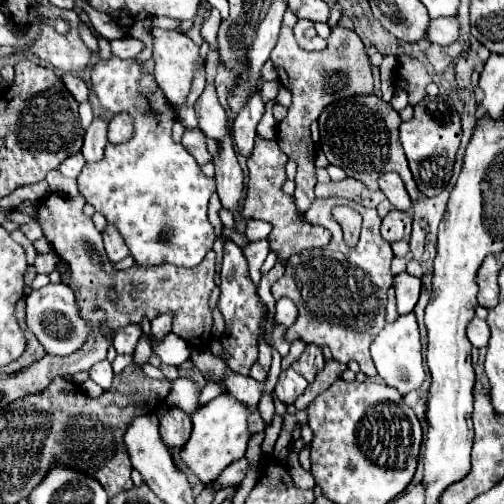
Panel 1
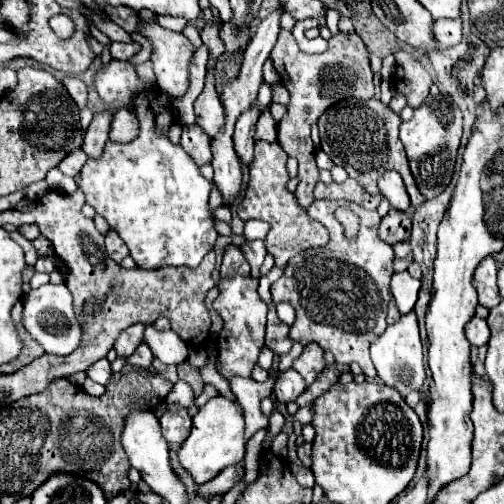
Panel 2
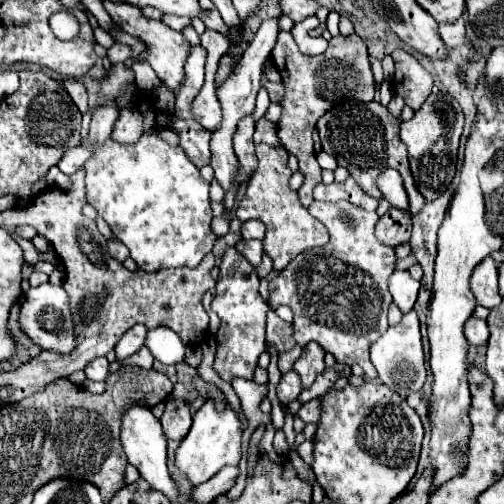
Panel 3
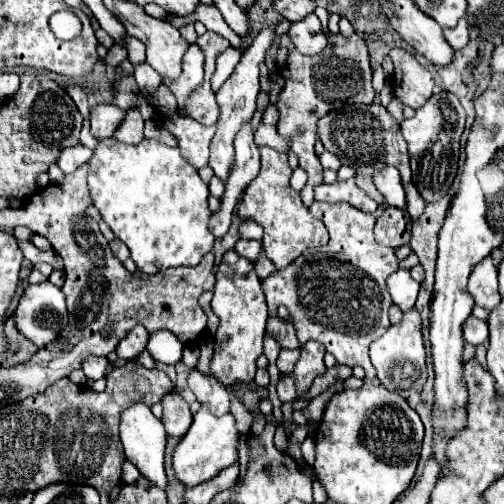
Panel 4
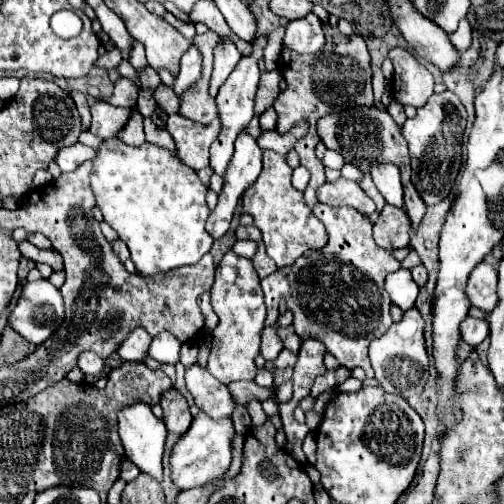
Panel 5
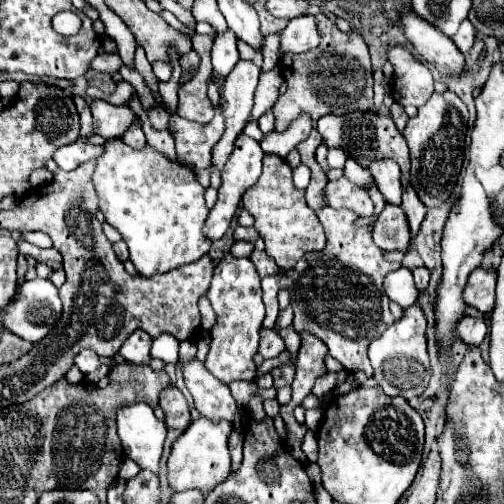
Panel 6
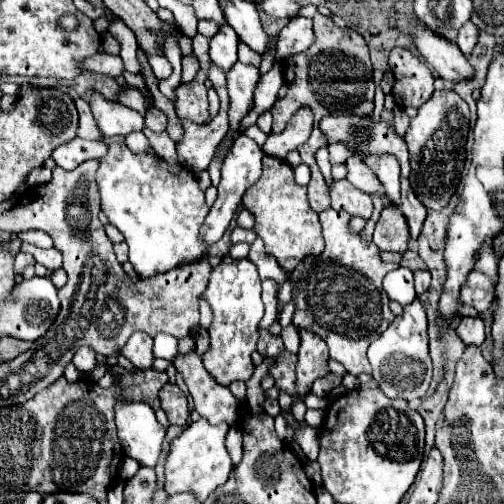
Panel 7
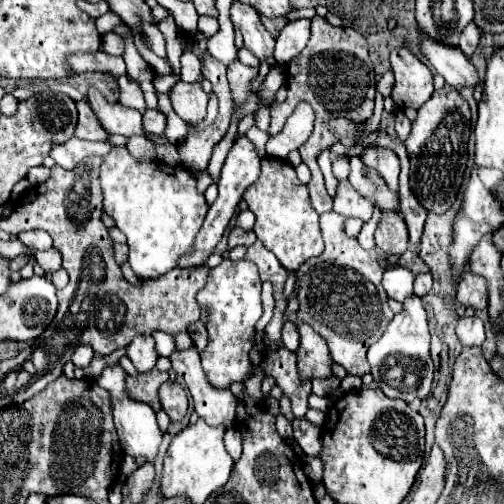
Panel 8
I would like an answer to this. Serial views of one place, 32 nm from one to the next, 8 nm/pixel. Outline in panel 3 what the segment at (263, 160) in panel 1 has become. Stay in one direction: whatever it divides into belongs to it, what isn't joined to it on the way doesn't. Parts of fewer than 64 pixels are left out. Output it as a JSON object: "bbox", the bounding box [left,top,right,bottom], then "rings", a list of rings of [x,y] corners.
{"bbox":[236,144,328,270],"rings":[[[268,144],[256,146],[258,154],[258,170],[248,182],[246,194],[238,204],[236,216],[246,220],[260,220],[266,224],[266,236],[264,236],[264,250],[272,258],[274,268],[282,270],[294,256],[304,252],[306,248],[316,248],[328,244],[328,230],[322,222],[310,216],[310,212],[300,204],[298,192],[294,192],[288,186],[288,180],[292,176],[288,168],[288,152],[282,148],[272,148]]]}

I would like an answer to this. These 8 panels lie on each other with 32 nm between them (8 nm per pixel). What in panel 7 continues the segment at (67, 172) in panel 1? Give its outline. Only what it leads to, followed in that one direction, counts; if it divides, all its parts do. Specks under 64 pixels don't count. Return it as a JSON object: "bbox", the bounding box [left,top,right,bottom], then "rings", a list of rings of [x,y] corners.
{"bbox":[52,138,108,170],"rings":[[[74,138],[74,140],[58,146],[58,148],[52,152],[52,158],[54,158],[54,162],[56,162],[60,168],[72,170],[72,168],[76,168],[78,164],[82,164],[84,160],[102,158],[106,152],[108,152],[108,144],[104,144],[104,142],[88,142],[88,140]]]}

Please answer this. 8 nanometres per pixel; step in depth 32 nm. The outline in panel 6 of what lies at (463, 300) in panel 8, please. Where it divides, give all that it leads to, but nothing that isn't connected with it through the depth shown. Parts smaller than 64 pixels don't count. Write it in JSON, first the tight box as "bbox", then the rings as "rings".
{"bbox":[464,268,496,312],"rings":[[[476,268],[466,282],[464,288],[464,302],[474,306],[476,310],[492,312],[494,308],[494,288],[496,288],[496,272],[488,272],[484,268]]]}

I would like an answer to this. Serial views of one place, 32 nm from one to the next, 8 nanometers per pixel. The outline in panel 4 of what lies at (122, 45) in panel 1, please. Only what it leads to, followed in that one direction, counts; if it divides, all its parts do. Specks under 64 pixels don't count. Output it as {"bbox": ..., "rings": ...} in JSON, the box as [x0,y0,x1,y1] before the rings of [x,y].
{"bbox":[102,44,128,68],"rings":[[[114,44],[110,50],[108,50],[108,54],[102,58],[102,62],[106,64],[106,66],[112,66],[112,68],[116,68],[124,58],[128,56],[128,52],[126,52],[126,48],[120,48],[118,44]]]}

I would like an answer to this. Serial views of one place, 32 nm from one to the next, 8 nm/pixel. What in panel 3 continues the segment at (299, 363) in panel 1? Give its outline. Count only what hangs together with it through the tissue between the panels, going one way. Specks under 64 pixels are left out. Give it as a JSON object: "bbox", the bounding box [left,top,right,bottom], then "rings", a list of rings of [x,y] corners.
{"bbox":[294,342,324,388],"rings":[[[308,342],[302,348],[302,356],[294,364],[294,372],[300,376],[302,388],[308,388],[318,374],[324,372],[324,348],[316,342]]]}

